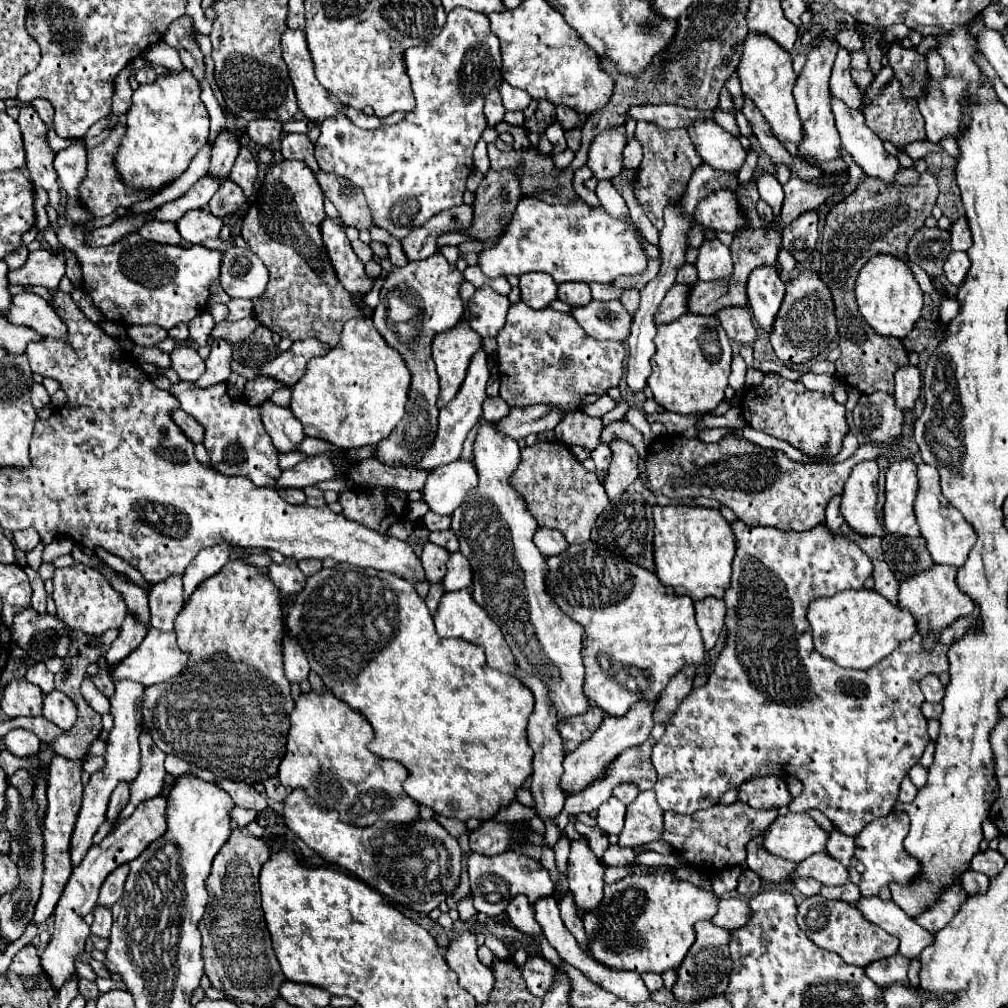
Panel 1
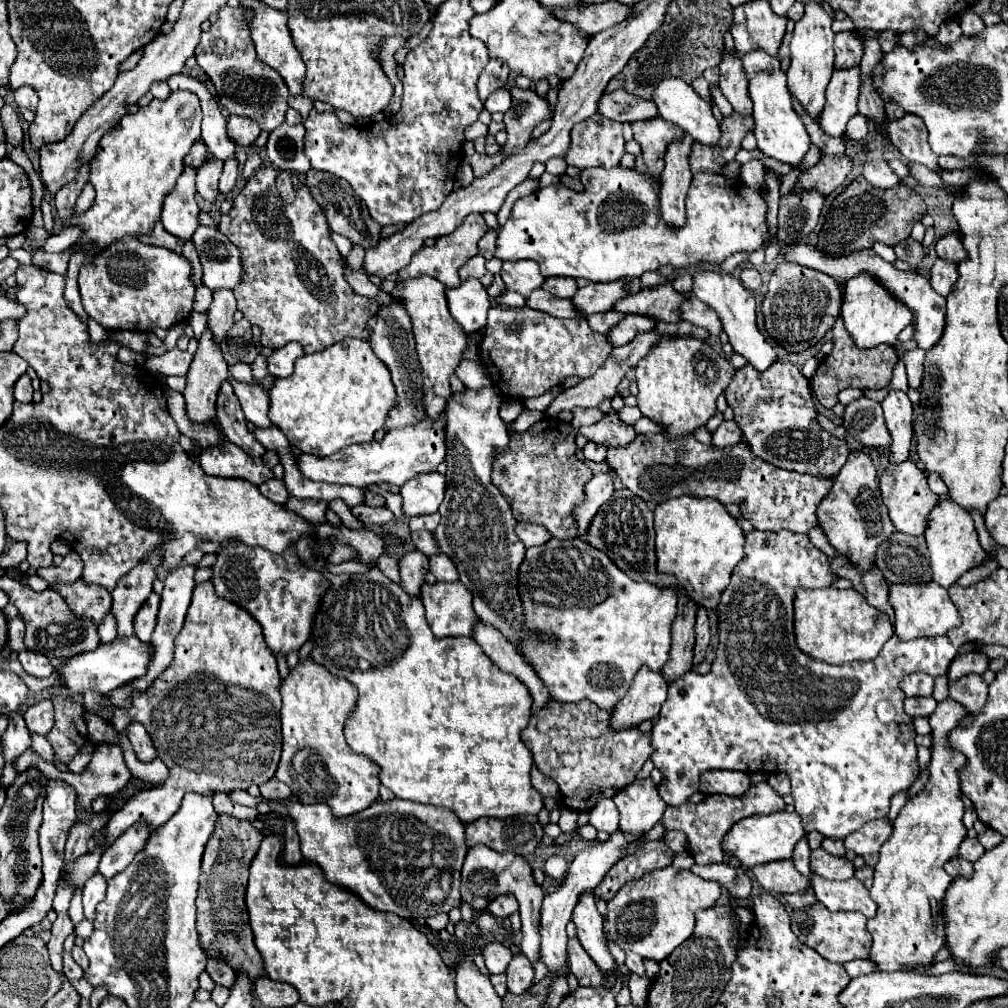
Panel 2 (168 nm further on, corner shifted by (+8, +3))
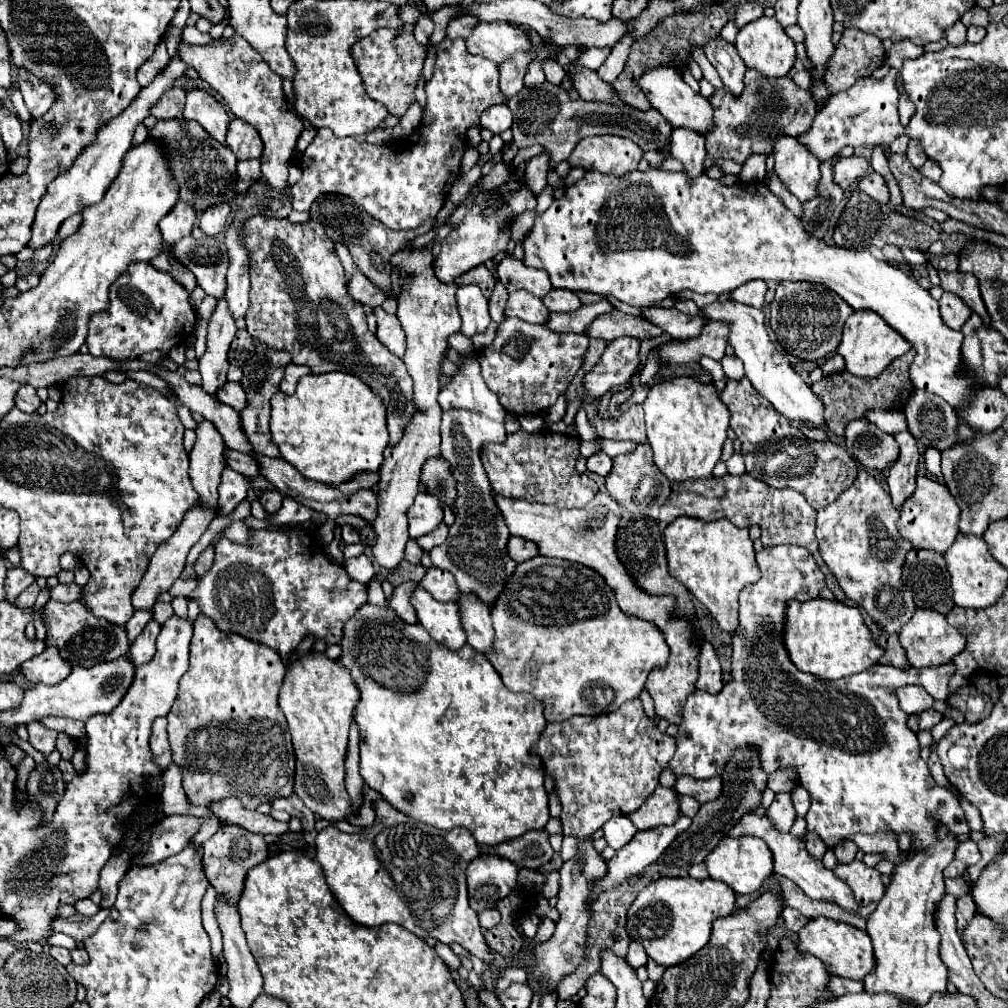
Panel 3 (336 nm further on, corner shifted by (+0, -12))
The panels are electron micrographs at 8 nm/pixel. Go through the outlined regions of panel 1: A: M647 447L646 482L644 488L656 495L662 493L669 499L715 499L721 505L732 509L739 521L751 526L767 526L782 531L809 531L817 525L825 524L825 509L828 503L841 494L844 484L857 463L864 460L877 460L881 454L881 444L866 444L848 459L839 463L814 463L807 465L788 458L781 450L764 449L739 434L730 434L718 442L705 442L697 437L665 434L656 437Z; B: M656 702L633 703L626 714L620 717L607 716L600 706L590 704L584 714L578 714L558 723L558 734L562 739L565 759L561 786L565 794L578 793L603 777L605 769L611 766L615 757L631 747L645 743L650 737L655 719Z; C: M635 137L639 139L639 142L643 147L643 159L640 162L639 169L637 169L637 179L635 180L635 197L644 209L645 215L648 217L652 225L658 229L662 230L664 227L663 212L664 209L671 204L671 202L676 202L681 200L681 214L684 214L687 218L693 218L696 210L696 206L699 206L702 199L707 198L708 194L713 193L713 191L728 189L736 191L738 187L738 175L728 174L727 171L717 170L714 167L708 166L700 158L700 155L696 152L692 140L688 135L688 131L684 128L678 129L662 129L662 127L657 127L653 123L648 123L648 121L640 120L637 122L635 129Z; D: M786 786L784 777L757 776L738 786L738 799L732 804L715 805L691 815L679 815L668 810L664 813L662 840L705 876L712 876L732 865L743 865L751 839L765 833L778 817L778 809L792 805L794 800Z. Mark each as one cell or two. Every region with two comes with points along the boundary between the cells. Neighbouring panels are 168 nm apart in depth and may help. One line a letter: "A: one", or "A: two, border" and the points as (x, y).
A: one
B: two, border (607, 716), (592, 734), (565, 755)
C: two, border (703, 162), (691, 173), (680, 198)
D: two, border (737, 800), (746, 802), (754, 809), (777, 810)

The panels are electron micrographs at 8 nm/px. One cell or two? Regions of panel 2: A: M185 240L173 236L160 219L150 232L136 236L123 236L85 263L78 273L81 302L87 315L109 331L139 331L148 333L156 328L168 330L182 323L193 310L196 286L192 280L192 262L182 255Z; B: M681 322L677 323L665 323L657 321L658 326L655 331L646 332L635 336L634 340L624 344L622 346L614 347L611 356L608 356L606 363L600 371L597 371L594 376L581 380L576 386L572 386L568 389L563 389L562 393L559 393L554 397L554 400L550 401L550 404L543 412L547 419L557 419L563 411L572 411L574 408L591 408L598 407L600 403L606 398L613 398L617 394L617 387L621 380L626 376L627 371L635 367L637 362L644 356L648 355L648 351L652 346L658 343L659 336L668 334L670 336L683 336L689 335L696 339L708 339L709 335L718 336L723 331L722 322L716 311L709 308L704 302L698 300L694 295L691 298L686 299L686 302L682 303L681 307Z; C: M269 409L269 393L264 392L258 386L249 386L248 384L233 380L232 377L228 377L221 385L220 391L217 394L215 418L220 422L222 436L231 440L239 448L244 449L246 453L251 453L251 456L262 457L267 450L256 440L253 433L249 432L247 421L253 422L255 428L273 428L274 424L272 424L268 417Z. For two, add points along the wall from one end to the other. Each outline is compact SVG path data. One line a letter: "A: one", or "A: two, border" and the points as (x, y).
A: two, border (137, 236), (145, 243), (168, 247), (180, 253)
B: two, border (682, 320), (687, 320), (696, 326), (702, 327), (709, 334)
C: two, border (228, 379), (227, 381), (233, 387), (233, 393), (247, 420)

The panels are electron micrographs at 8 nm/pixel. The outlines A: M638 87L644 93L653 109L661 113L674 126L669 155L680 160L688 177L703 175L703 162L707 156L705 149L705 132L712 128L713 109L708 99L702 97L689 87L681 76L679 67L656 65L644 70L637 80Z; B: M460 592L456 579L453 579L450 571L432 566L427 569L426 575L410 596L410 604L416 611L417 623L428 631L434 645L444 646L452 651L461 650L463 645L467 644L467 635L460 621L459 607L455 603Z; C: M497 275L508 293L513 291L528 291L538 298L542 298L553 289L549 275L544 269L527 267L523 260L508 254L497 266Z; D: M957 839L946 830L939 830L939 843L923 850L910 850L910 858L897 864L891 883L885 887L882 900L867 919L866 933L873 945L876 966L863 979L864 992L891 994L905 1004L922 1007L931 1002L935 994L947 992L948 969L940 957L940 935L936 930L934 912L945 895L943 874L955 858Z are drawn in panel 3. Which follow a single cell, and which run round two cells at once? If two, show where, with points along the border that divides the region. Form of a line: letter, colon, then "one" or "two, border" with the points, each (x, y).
A: two, border (675, 128), (677, 126), (686, 126), (704, 134)
B: two, border (418, 586), (421, 586), (438, 600), (452, 600), (454, 602)
C: one
D: one

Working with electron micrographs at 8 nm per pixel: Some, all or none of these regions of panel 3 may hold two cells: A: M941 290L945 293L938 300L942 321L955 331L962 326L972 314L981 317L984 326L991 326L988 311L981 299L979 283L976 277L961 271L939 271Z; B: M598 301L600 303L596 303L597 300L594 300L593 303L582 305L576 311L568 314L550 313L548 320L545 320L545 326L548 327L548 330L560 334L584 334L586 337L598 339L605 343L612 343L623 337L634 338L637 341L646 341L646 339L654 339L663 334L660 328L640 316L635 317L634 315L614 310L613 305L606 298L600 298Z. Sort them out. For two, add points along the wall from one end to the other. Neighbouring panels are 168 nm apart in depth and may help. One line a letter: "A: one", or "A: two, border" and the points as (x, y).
A: two, border (945, 292), (954, 294), (973, 313)
B: two, border (613, 310), (598, 314), (582, 331), (583, 333)

